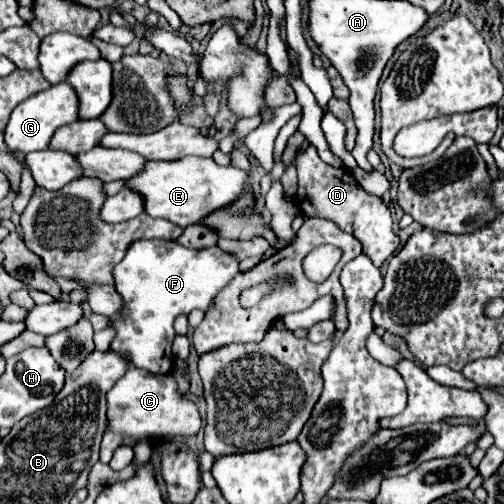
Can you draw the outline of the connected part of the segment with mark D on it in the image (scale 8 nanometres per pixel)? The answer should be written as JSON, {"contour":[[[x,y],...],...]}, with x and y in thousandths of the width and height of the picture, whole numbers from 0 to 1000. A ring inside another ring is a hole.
{"contour":[[[611,286],[603,306],[587,310],[587,337],[591,337],[591,377],[583,401],[599,421],[611,429],[639,429],[659,440],[675,456],[694,460],[718,480],[722,504],[742,520],[742,528],[758,528],[766,512],[782,504],[790,492],[790,464],[778,456],[778,425],[754,389],[730,385],[702,353],[698,341],[687,333],[663,333],[635,317],[627,294]]]}

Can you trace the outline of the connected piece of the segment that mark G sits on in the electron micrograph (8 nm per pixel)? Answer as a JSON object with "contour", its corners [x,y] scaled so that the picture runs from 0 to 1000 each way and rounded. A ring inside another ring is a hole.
{"contour":[[[127,163],[127,167],[111,167],[99,171],[95,179],[83,179],[67,190],[60,190],[56,198],[48,198],[20,230],[20,242],[12,250],[12,286],[24,298],[40,298],[40,302],[67,302],[67,298],[87,298],[95,294],[107,262],[123,250],[135,250],[143,242],[155,238],[155,187],[151,179]]]}

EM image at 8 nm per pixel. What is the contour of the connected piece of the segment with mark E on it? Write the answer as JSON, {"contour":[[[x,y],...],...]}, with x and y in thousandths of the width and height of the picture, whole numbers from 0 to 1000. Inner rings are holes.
{"contour":[[[373,310],[345,321],[294,321],[278,349],[254,357],[254,373],[270,373],[286,389],[290,425],[329,433],[357,452],[397,440],[417,421],[464,405],[496,365],[496,345],[464,329],[437,329],[421,313]]]}

